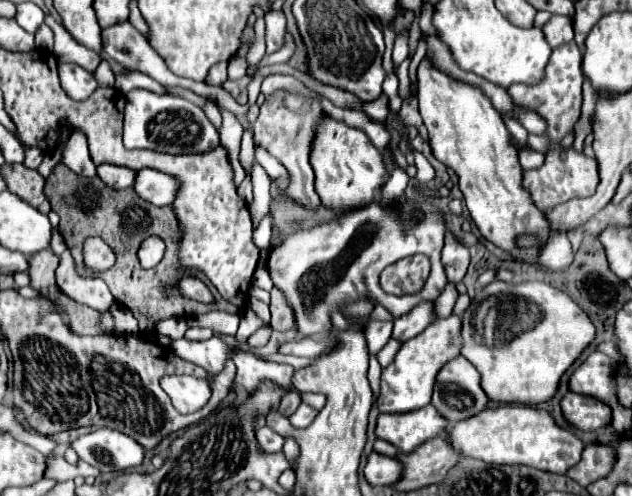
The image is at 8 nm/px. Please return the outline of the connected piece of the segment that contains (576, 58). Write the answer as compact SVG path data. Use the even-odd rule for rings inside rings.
M575 42L561 44L559 48L553 50L553 58L549 58L545 82L541 82L541 86L511 86L507 90L517 104L529 106L529 108L541 112L543 118L547 118L547 122L549 122L547 136L553 142L559 142L565 134L569 134L573 130L573 124L581 116L581 102L583 102L583 96L581 96L581 84L583 84L581 58L583 58L583 54Z

